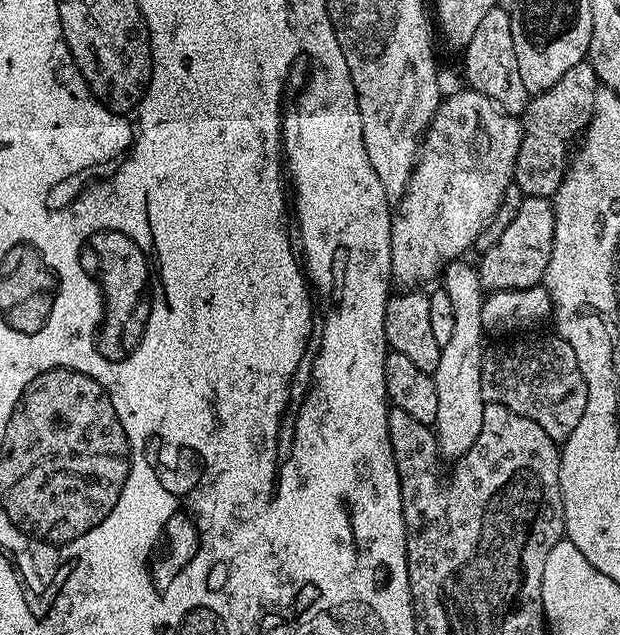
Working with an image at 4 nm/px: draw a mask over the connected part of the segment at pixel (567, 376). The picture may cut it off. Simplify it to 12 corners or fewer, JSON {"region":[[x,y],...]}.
{"region":[[558,335],[484,352],[483,400],[562,443],[585,375]]}

